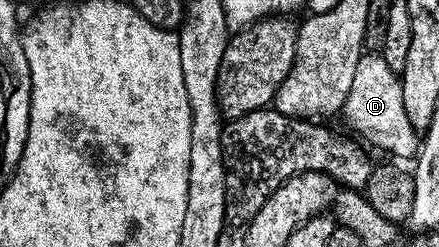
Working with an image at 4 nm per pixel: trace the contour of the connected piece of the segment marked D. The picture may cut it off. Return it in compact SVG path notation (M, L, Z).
M364 53L356 65L356 77L352 77L352 89L348 89L348 97L344 108L344 116L374 146L390 155L395 155L395 160L413 160L420 150L420 135L414 130L412 121L408 121L408 113L404 113L404 93L399 72L388 69L388 61L384 61L381 54Z

